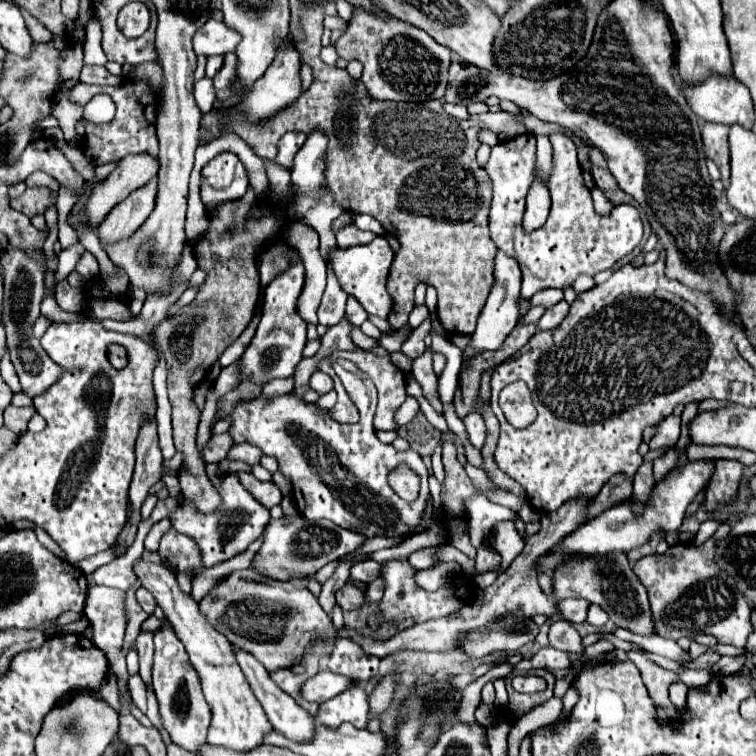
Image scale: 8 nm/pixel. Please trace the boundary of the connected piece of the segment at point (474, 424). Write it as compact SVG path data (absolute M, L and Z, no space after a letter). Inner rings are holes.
M472 412L470 416L464 418L464 426L466 426L466 432L468 432L468 442L476 450L482 450L482 446L486 442L486 424L484 424L482 416L478 412Z

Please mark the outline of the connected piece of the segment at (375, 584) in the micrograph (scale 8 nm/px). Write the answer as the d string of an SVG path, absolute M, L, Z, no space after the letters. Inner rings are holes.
M382 578L372 580L372 582L368 584L368 590L366 590L368 602L372 602L372 604L380 602L380 600L382 600L382 592L384 592L384 588L382 588Z

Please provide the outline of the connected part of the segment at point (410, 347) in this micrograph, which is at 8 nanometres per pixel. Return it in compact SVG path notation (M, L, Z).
M426 318L426 322L424 324L420 324L416 330L414 330L414 334L402 344L402 354L404 356L408 356L408 358L418 358L418 356L422 356L424 354L424 350L426 350L426 344L424 344L424 336L428 334L428 330L430 330L430 320Z

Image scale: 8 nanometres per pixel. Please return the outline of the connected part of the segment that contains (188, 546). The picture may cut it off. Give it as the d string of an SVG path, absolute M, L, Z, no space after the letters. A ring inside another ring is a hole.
M170 528L162 536L158 554L166 564L170 564L178 572L188 572L192 576L198 576L202 570L202 556L198 544L190 536L184 536L174 528Z

